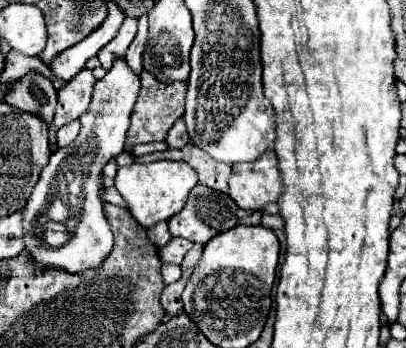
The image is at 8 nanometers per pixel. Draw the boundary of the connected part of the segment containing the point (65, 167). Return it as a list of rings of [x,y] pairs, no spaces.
[[[116,59],[112,69],[96,81],[96,89],[92,93],[92,105],[88,107],[88,113],[80,117],[80,133],[76,141],[68,147],[62,147],[52,153],[50,163],[42,169],[40,181],[36,183],[24,211],[24,233],[38,233],[40,227],[36,227],[36,219],[46,215],[48,205],[54,197],[62,199],[64,203],[70,203],[70,195],[76,193],[76,203],[82,205],[80,219],[76,223],[76,229],[70,233],[68,241],[60,247],[52,247],[46,241],[44,243],[26,243],[26,251],[34,257],[34,261],[42,267],[58,267],[66,269],[70,273],[84,271],[88,267],[98,267],[100,261],[106,259],[106,255],[112,249],[112,231],[104,217],[104,201],[100,199],[102,189],[102,167],[114,159],[122,149],[126,141],[126,133],[130,127],[130,115],[134,109],[134,103],[140,93],[140,77],[132,73],[128,63],[124,59]]]

